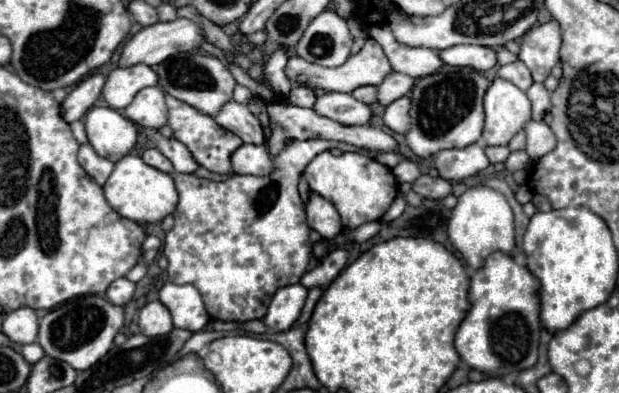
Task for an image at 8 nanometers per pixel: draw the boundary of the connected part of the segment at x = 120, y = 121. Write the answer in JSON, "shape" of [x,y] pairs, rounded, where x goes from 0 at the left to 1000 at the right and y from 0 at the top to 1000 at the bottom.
{"shape":[[[145,275],[139,300],[139,336],[158,397],[187,412],[200,402],[223,356],[223,326],[184,275]]]}

